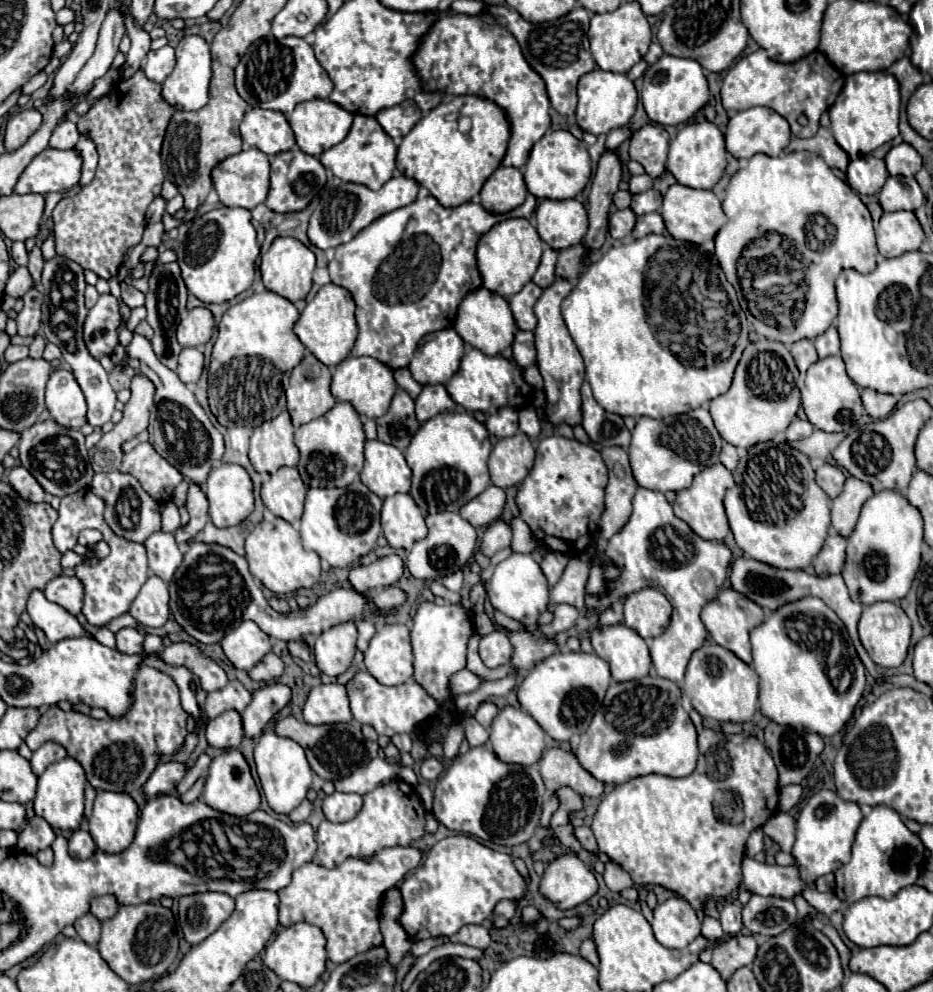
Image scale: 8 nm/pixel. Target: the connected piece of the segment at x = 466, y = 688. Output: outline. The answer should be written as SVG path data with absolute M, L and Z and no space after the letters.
M461 670L461 672L457 672L457 676L453 676L453 694L459 696L459 694L475 692L481 682L483 682L483 678L479 678L477 674L473 674L469 670Z

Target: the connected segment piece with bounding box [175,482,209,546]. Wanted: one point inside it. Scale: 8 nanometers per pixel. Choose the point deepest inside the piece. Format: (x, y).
(197, 504)

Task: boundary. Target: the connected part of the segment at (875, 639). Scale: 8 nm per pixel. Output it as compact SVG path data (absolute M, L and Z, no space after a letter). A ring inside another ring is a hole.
M875 602L863 608L859 620L859 638L871 660L881 668L899 668L909 652L911 638L911 622L903 608L895 602Z

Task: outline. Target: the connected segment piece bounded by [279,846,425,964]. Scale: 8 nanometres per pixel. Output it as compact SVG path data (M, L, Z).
M395 846L381 850L371 864L363 860L345 860L345 864L327 870L317 862L309 862L293 872L293 880L287 888L281 888L279 920L283 926L307 922L321 928L329 944L329 960L333 964L343 964L353 956L383 944L379 898L383 898L389 888L397 886L409 872L413 872L423 856L425 852L419 848Z

